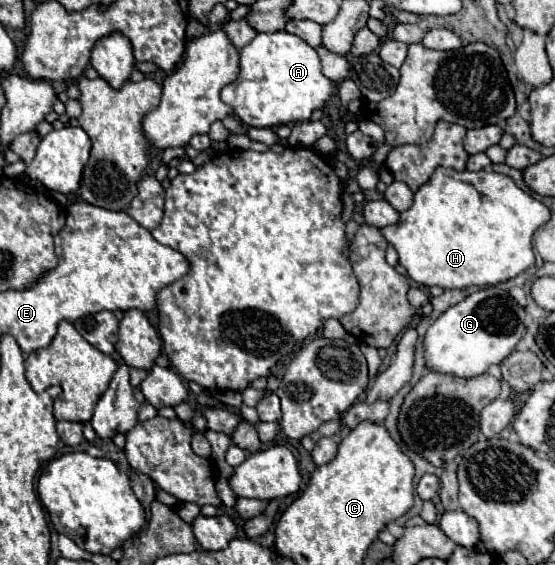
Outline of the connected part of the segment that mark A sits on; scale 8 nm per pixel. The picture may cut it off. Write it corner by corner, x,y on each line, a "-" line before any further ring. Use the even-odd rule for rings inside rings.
286,30
258,34
240,50
240,68
238,80
224,86
220,96
246,126
274,128
288,122
304,122
332,96
332,80
322,74
316,50

